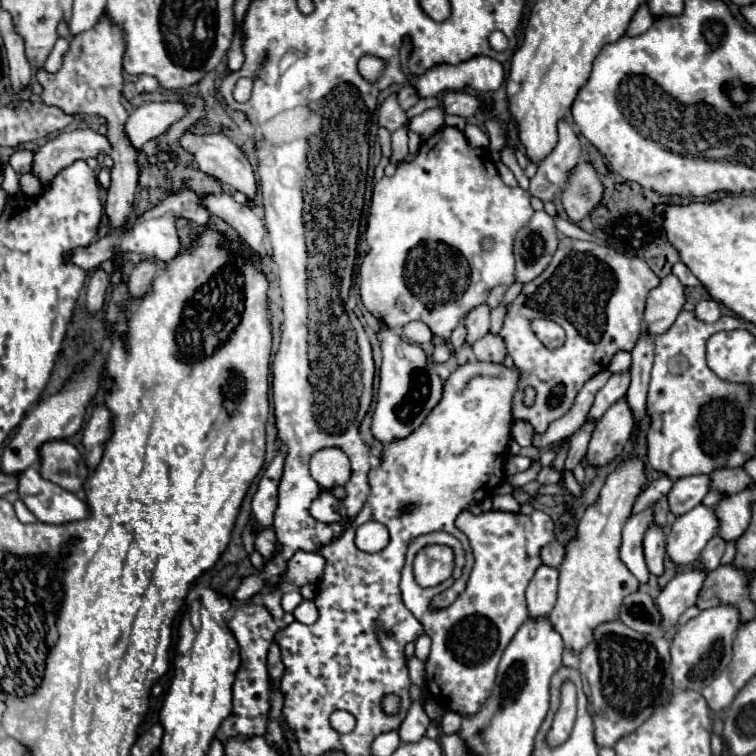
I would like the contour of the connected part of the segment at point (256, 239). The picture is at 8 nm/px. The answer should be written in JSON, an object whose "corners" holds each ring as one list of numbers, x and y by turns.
{"corners":[[217,194,217,196,201,196,203,204,209,208,209,212,221,220,225,220,231,228,235,228,241,236,241,240,259,256,267,254,267,248,263,244,263,238,267,234,263,216,259,210,253,210,245,204,235,202,227,194]]}

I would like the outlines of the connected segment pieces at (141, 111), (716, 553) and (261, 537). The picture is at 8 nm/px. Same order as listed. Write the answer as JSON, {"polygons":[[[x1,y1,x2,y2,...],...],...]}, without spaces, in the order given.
{"polygons":[[[147,102,129,114,123,132,131,146,139,150,145,142,161,136,187,112,189,106,185,102]],[[713,536,709,542,707,542,707,546,703,548,703,552,701,552,701,556,699,556,699,564,697,564,697,568,701,568,701,570,715,570,719,564,717,564,717,560,721,560,721,556,723,556,723,550,725,550,725,542,719,538,719,536]],[[269,526,265,530,261,530,257,534,257,542,255,542,255,550,265,558,265,560,271,560,271,554,275,552,275,546,277,546,277,536,275,536,275,530]]]}

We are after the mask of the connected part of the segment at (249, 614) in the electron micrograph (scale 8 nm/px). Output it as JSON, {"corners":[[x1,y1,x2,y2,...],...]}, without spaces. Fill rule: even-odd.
{"corners":[[247,602,241,604,231,618,231,632,241,646,241,666,233,684,233,710,229,718,225,718,217,730,217,738,225,742,231,736,257,736,267,732,267,718,269,718,269,674,267,674,267,652,275,638,279,626,275,624,273,616,263,604]]}

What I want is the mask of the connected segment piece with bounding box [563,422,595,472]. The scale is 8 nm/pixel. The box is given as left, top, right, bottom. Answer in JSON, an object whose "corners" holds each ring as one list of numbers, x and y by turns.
{"corners":[[587,422,583,424,571,438,571,446,569,446,569,454,567,454,567,460,565,460,565,466,563,466,563,472,573,472,575,466,585,458,585,452,587,452,587,444,589,444,589,438,591,438,591,432,593,432,593,422]]}

